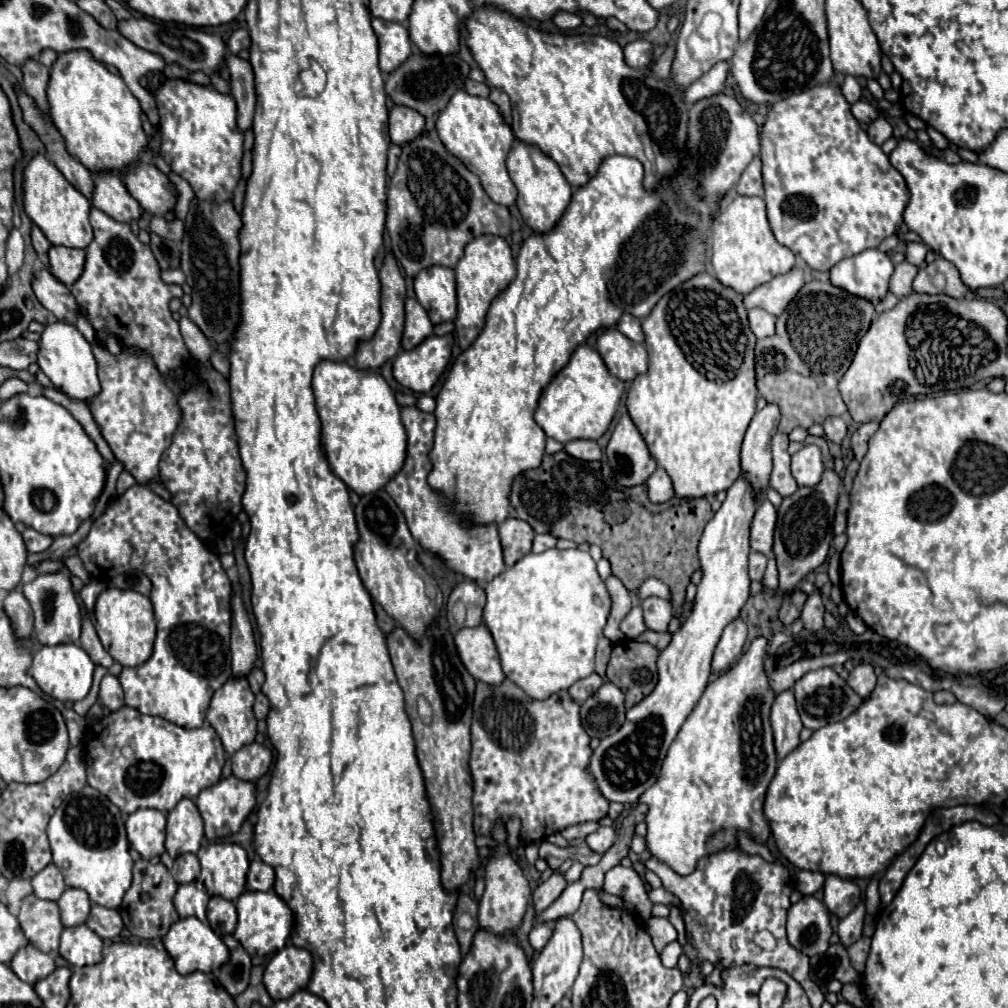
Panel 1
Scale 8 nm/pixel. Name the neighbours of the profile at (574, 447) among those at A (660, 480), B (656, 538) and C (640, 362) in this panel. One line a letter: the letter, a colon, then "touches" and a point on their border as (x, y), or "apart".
A: apart
B: touches (578, 458)
C: apart

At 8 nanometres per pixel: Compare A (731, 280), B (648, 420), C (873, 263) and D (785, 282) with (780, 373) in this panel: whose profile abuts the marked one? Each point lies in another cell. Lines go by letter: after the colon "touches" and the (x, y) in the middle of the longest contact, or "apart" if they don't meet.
A: apart
B: touches (754, 369)
C: touches (850, 292)
D: touches (792, 298)

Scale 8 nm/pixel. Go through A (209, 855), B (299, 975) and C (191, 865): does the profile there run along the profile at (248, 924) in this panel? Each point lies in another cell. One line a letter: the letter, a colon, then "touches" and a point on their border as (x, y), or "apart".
A: touches (240, 894)
B: touches (282, 947)
C: apart

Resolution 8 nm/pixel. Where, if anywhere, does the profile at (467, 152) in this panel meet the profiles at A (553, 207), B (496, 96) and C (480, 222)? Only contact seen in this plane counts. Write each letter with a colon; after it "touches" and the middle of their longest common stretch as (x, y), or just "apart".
A: touches (509, 173)
B: touches (499, 109)
C: touches (468, 169)

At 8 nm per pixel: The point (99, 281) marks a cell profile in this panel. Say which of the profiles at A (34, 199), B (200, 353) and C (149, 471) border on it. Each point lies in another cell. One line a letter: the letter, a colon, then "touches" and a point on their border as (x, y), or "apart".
A: touches (91, 227)
B: touches (183, 341)
C: touches (147, 356)

